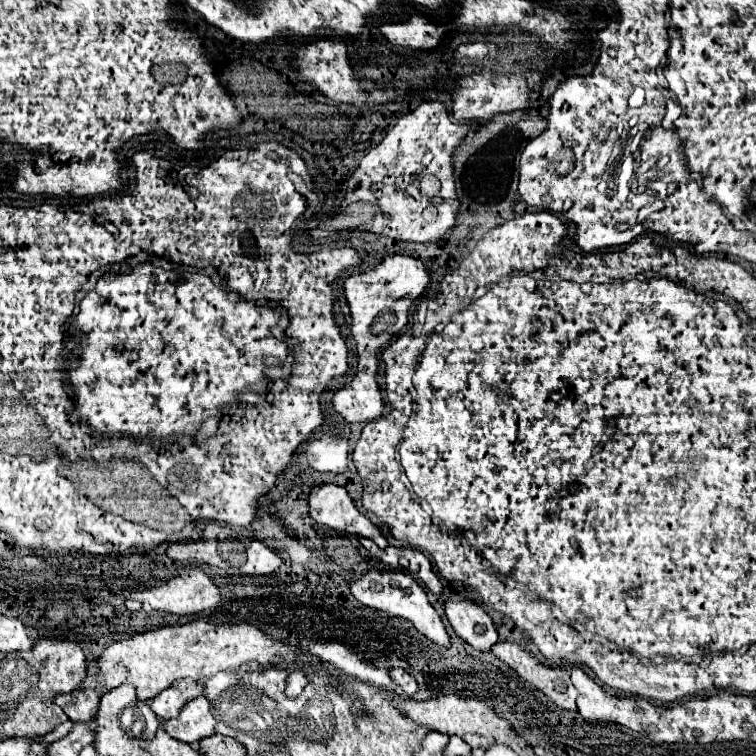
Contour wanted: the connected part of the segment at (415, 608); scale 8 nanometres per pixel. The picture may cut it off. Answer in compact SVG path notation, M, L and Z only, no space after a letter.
M369 570L367 574L363 574L359 580L353 580L349 584L351 588L351 594L363 604L363 606L369 606L369 608L375 608L375 610L383 610L387 614L393 614L393 616L401 616L401 618L407 618L409 622L413 622L413 626L425 634L429 640L433 640L435 644L439 646L449 646L449 634L439 618L439 614L435 612L435 608L429 604L427 600L427 594L425 590L421 588L419 582L415 582L415 578L411 578L409 574L403 574L403 572L391 572L391 570Z

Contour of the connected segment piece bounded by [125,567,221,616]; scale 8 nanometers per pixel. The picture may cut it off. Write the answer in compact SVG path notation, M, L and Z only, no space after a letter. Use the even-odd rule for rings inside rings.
M186 568L183 574L177 578L171 578L169 582L163 582L161 586L149 588L149 590L134 591L128 590L125 592L126 600L132 599L141 602L141 604L149 604L155 610L163 610L163 612L171 612L180 616L189 616L201 610L208 610L217 607L221 602L221 594L219 588L213 584L213 580L203 571L197 568Z

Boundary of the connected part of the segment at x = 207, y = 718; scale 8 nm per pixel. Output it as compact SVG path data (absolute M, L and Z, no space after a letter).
M193 698L181 708L181 714L177 718L171 718L163 724L163 728L171 734L171 738L179 742L199 742L213 734L215 720L211 716L209 700L207 698Z

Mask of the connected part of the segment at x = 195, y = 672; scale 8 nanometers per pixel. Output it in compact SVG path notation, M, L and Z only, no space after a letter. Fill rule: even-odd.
M195 620L183 626L163 626L143 634L135 634L133 638L127 638L127 640L113 642L103 652L103 656L87 670L87 678L79 684L79 688L67 694L57 694L53 702L61 706L61 710L69 716L71 722L89 722L97 714L101 696L107 694L107 690L113 690L125 682L137 688L139 700L151 700L179 678L207 680L221 670L237 672L239 666L249 660L261 662L263 668L271 668L271 666L285 668L293 660L297 660L299 670L289 674L287 688L285 688L285 694L291 698L301 694L307 680L317 684L329 684L335 680L337 674L343 674L333 666L319 662L317 658L311 658L309 654L301 654L297 646L271 640L265 632L261 632L251 624L209 624L203 620ZM315 664L319 664L319 670L313 668Z

